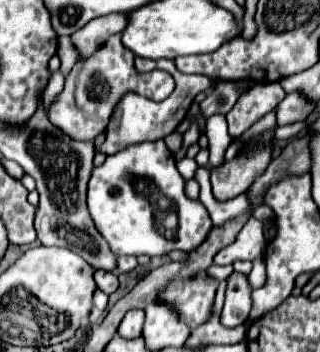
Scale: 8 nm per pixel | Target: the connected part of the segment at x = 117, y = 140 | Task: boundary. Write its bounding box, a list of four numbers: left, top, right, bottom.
[100,57,212,155]

